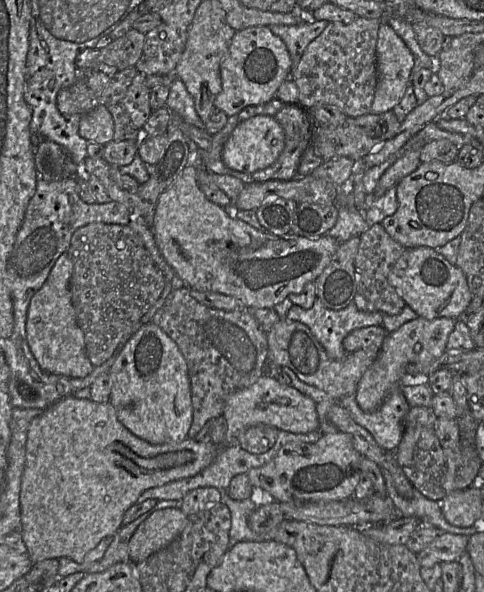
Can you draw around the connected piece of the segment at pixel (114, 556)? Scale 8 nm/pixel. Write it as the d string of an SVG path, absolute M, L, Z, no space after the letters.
M150 510L137 519L123 525L113 536L113 540L103 557L92 563L84 572L85 574L93 574L103 572L112 565L119 562L130 561L129 557L129 541L137 527L155 510Z

